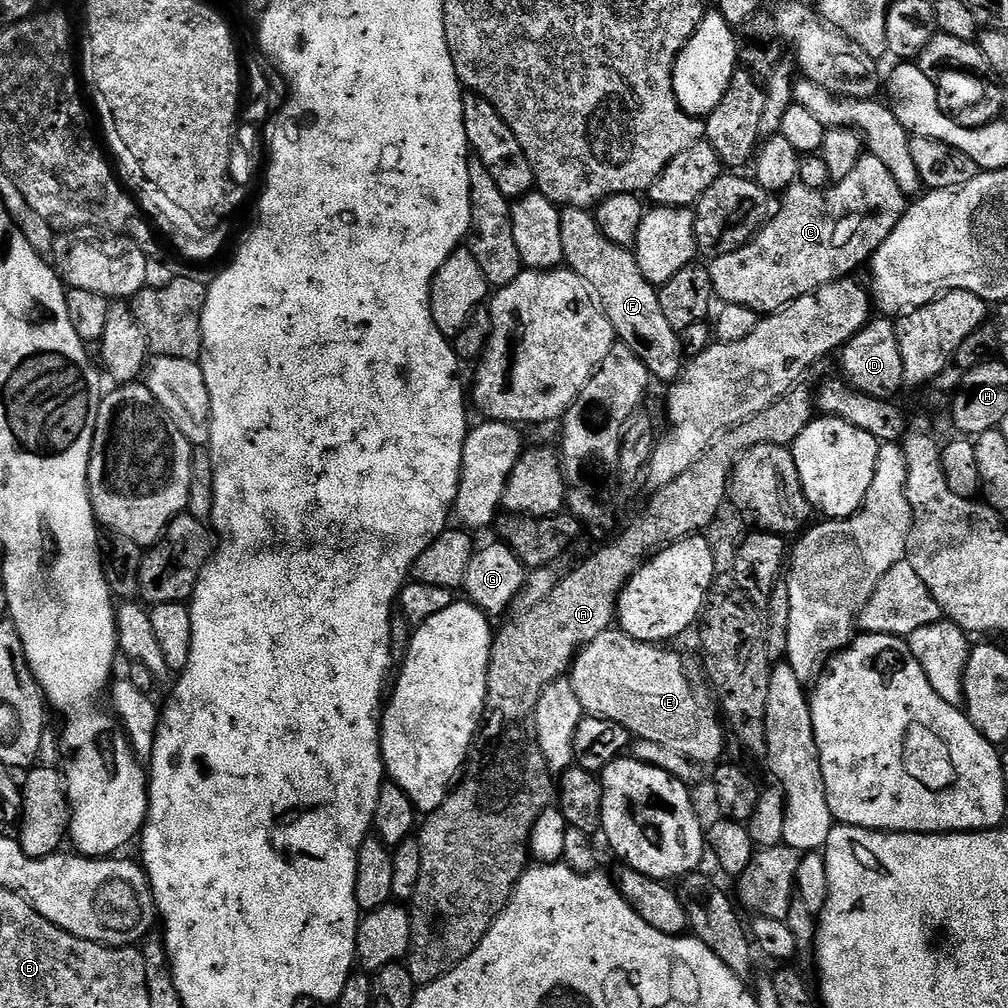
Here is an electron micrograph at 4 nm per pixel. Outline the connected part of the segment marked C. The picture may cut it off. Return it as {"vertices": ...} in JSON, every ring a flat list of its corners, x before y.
{"vertices":[[865,154,860,157,858,166,848,177,835,181,831,186,824,189,828,200,816,200,818,191,810,190,809,187,802,187,799,184,788,189,783,195,784,205,779,205,778,211,773,215,763,228,752,237,751,242,744,244,736,251,730,254,715,257,709,265,711,274,711,282,713,293,721,303,732,305,746,306,750,310,754,310,757,314,765,316,777,312,779,309,785,308,790,302,796,301,800,297,804,297,808,293,819,292,822,286,826,286,835,280,842,280,856,274,860,267,867,265,871,261,872,255,875,254,882,246,882,242,886,242,886,238,890,238,890,234,894,230,894,226,898,226,898,222,904,217,906,207,906,197,900,187,894,182,894,174,890,174,890,170,886,170,886,165,881,162,877,156]]}

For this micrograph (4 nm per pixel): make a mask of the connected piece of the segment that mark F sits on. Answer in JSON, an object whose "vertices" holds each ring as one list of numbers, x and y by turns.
{"vertices":[[565,207,561,211,560,221,562,222,564,264,582,278,586,278,586,282,590,282,597,300,600,301,601,308,610,318,612,329,616,332,616,340,621,344,630,346,630,350,634,350,634,354,638,354,638,358,642,358,642,362,653,381,676,381,680,373,684,371,686,363,686,357,680,348,680,333,673,330,670,321,666,319,666,314,662,314,662,302,657,285,649,282,642,274,636,261,635,251,622,246,614,246,614,242,610,242,610,238,606,238,606,234,602,234,602,230,598,230,598,222,591,211,583,208]]}

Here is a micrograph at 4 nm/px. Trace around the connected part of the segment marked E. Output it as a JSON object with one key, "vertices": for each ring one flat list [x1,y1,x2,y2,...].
{"vertices":[[619,630,598,634,598,638,594,638,594,642,580,649,580,653,572,661,570,679,574,686,574,694,578,694,578,702,582,702,587,715,618,722,618,726,622,726,635,739,669,748,675,754,684,755,693,764,715,765,724,752,724,732,726,736,721,713,711,699,708,701,692,685,683,658,676,652,667,652,666,649,664,646,644,644]]}

